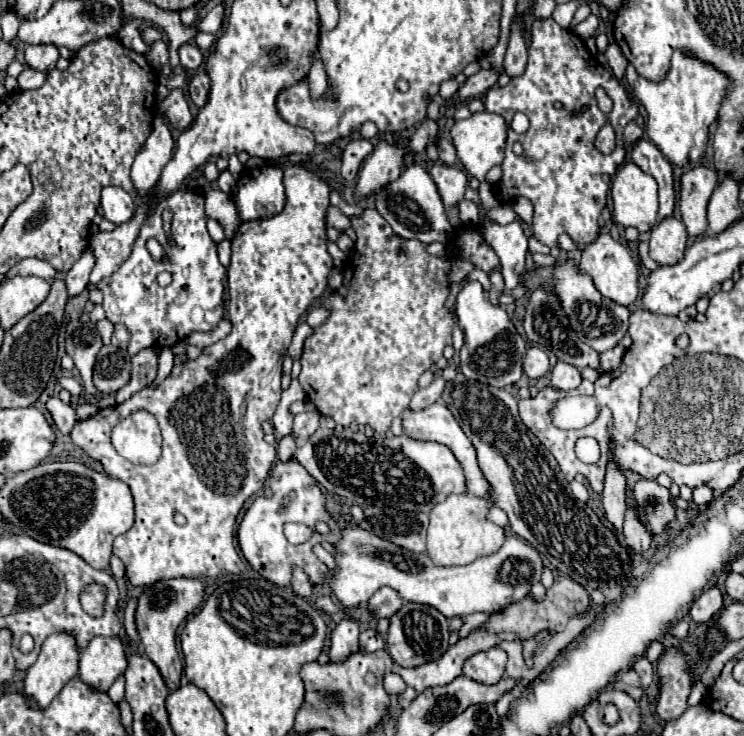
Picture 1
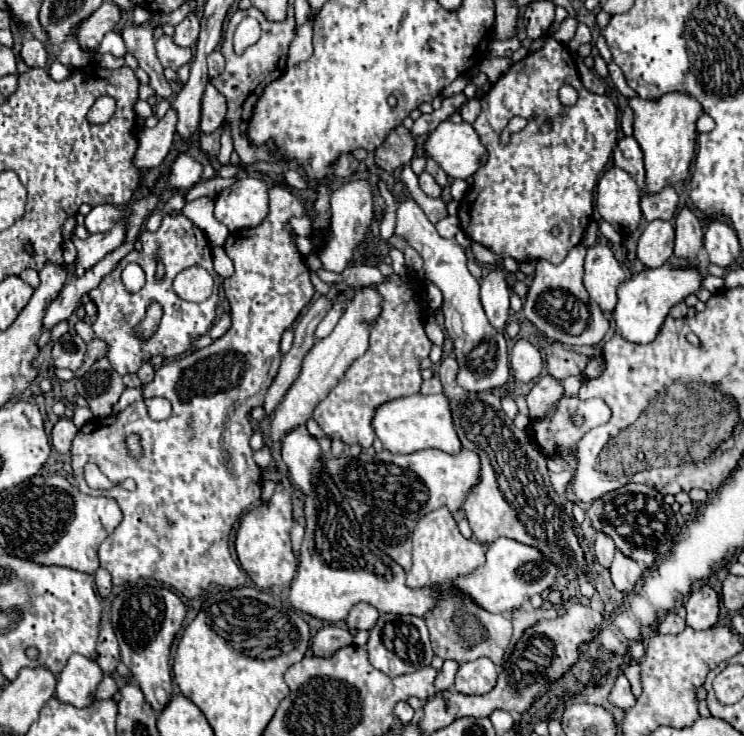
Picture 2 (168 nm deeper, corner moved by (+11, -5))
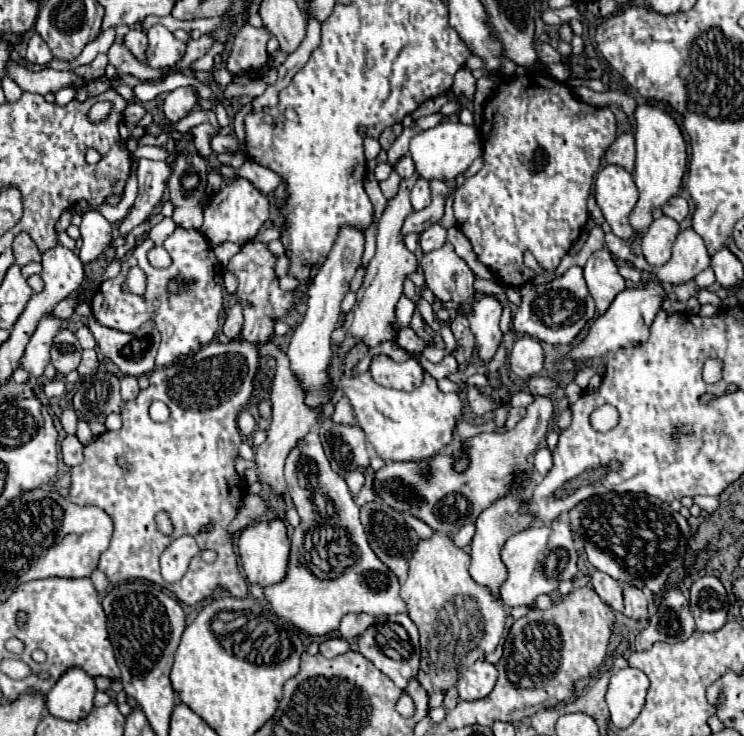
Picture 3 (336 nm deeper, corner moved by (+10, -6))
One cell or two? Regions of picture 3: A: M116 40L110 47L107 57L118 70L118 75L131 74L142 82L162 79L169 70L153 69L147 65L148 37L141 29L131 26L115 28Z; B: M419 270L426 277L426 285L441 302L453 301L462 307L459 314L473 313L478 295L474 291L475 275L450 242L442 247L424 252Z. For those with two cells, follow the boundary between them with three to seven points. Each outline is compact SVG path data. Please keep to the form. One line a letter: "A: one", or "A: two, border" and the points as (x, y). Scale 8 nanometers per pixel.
A: two, border (132, 27), (122, 37), (122, 42), (140, 62), (146, 64)
B: one

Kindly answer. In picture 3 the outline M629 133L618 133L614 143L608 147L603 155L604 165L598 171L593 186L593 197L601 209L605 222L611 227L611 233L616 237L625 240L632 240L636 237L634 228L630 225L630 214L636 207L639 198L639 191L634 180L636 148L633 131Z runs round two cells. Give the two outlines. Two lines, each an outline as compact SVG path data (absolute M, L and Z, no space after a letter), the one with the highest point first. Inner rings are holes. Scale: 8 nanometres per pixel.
M628 130L629 133L618 133L614 143L608 147L603 155L604 163L618 165L626 169L631 174L635 171L636 148L633 131Z
M604 163L596 175L592 194L596 204L601 209L605 222L608 222L611 227L611 233L614 233L620 239L634 239L636 234L634 228L630 225L630 214L636 207L639 191L633 174L618 165Z

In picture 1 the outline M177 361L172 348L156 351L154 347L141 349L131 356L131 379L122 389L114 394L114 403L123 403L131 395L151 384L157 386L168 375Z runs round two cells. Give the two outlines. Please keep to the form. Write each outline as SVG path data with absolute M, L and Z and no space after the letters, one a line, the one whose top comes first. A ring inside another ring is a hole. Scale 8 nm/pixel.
M154 347L141 349L131 356L131 379L122 389L114 394L114 403L123 403L131 395L153 383L158 374L159 352Z
M163 348L159 350L158 374L151 385L157 386L164 378L168 377L172 368L174 368L176 361L177 358L172 352L172 348Z

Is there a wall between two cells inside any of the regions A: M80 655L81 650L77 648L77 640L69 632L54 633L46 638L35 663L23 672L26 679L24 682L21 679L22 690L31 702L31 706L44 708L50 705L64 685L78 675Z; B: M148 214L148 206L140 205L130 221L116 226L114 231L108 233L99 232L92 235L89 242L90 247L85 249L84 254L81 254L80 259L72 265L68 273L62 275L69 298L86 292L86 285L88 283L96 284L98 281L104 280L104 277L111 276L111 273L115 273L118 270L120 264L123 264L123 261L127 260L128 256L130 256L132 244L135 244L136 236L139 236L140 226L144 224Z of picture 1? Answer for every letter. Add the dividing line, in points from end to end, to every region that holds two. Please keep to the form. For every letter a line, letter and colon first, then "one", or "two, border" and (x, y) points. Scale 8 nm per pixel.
A: one
B: two, border (90, 247), (94, 263), (88, 277), (89, 282)

